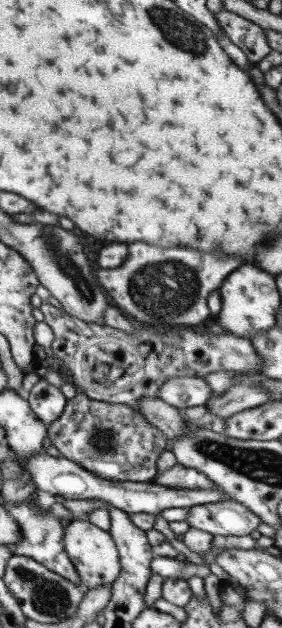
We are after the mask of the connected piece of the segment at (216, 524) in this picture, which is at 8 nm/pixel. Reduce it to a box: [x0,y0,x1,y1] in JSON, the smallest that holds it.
[187,499,262,536]

